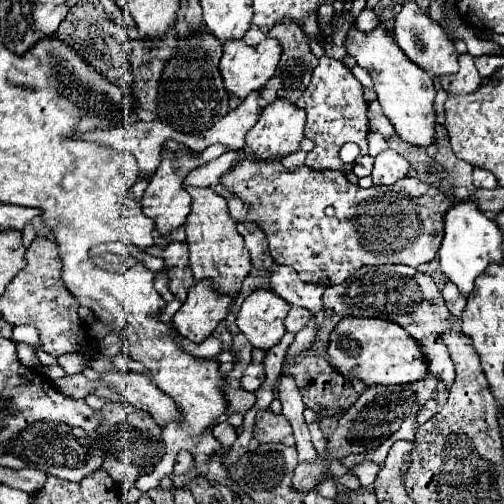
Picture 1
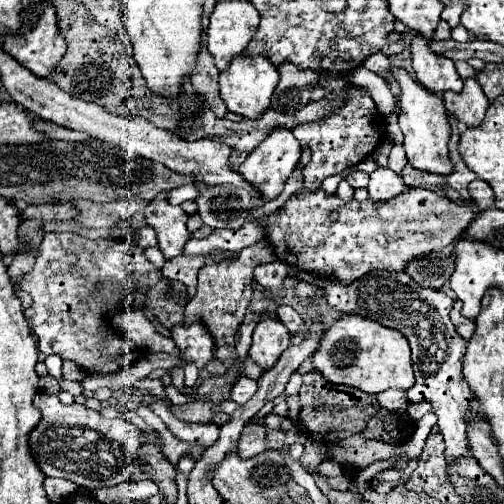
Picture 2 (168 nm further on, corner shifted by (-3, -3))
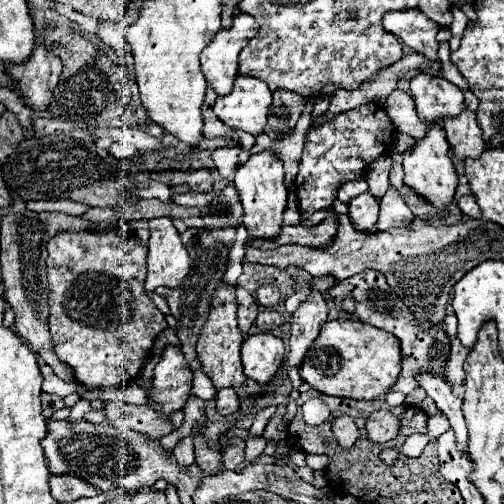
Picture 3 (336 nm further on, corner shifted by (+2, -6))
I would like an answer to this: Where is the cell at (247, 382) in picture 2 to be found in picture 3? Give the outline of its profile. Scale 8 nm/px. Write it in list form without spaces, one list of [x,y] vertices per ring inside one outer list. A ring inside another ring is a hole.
[[[225,388],[217,392],[217,412],[221,416],[231,416],[239,410],[239,400],[235,398],[235,390],[233,388]]]

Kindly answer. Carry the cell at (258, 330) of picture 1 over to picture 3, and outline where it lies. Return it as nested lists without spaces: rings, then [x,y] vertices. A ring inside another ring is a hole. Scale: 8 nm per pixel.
[[[269,332],[247,336],[241,348],[241,362],[247,378],[267,384],[283,364],[283,340]]]

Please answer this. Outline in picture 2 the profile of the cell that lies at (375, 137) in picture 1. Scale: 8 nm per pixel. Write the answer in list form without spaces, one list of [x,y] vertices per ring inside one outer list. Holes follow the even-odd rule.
[[[357,166],[345,169],[341,174],[335,176],[327,177],[323,182],[321,187],[324,189],[327,195],[332,195],[336,192],[337,187],[342,179],[345,179],[350,173],[357,170]]]

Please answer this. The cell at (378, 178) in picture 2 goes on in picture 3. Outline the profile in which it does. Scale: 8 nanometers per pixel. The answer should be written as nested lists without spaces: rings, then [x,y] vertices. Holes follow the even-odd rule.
[[[369,192],[353,198],[349,202],[349,220],[359,232],[371,232],[377,224],[379,214],[379,200]]]

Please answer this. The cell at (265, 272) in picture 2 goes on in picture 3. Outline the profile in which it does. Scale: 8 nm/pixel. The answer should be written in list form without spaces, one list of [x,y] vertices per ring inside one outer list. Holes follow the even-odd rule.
[[[261,286],[257,290],[257,302],[263,306],[263,308],[273,308],[279,304],[279,288],[277,286]]]

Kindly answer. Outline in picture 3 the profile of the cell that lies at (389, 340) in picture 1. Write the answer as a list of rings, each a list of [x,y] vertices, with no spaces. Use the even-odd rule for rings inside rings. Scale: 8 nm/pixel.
[[[329,320],[307,350],[301,364],[301,380],[327,396],[353,400],[375,400],[383,396],[399,378],[401,348],[389,332],[353,320]]]

